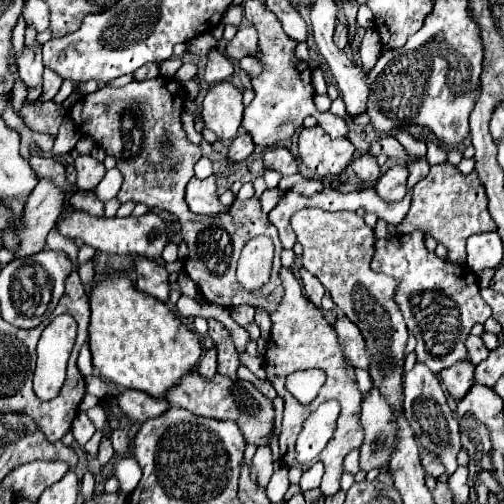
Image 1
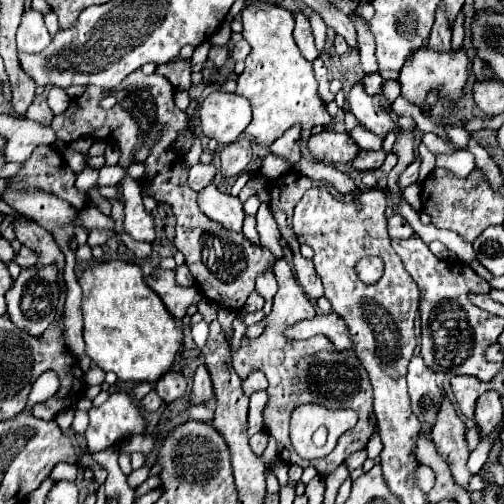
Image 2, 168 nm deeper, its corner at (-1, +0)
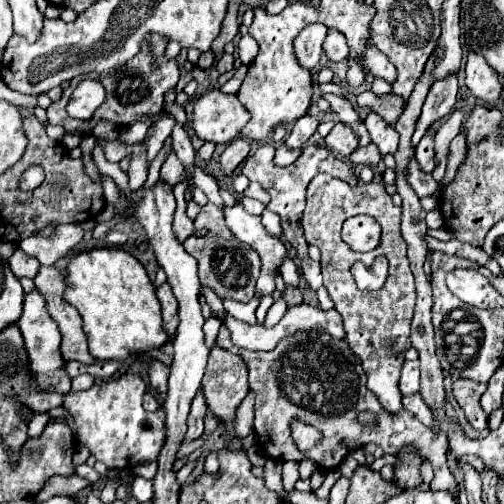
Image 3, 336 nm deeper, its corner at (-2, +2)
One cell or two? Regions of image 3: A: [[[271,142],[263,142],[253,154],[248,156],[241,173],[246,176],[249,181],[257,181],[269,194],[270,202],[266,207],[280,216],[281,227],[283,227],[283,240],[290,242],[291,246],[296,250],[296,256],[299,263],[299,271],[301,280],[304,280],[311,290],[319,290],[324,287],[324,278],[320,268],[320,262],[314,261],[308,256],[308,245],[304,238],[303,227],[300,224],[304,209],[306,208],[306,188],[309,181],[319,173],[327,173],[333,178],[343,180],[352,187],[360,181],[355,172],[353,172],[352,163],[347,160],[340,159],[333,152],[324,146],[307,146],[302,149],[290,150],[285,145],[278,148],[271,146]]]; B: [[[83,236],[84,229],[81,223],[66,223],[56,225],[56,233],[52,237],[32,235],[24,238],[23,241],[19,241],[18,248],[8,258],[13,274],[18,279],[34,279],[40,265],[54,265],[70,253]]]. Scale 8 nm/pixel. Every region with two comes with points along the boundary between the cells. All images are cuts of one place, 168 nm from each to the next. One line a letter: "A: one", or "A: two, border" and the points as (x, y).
A: two, border (276, 149), (273, 160), (282, 166), (294, 161), (302, 149)
B: two, border (18, 246), (34, 257), (40, 264)

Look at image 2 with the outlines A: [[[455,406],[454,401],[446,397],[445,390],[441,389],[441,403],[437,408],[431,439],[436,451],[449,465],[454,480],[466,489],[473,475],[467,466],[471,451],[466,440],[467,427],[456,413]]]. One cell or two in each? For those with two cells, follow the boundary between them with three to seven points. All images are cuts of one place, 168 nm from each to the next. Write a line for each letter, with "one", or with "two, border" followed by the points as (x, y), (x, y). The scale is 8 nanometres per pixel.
A: one

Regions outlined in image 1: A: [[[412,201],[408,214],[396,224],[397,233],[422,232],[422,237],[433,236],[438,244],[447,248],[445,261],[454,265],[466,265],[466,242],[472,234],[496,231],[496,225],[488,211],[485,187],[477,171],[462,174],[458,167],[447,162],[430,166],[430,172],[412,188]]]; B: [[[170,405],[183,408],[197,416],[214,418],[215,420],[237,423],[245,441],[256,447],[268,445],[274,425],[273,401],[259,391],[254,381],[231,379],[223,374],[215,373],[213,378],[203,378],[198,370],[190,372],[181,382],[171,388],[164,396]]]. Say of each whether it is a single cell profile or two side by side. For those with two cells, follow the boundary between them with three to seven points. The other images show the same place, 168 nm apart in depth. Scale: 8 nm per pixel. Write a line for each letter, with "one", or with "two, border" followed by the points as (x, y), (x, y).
A: one
B: one

